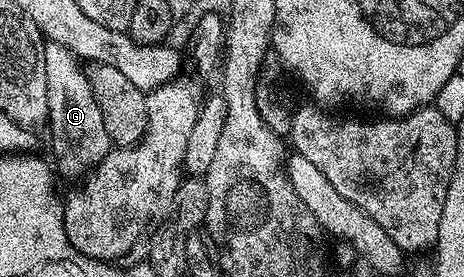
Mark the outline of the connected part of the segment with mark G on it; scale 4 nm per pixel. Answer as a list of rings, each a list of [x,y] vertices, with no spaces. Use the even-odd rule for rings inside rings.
[[[59,42],[46,43],[45,65],[49,106],[47,129],[53,135],[53,152],[57,155],[55,168],[62,177],[81,178],[92,172],[99,162],[103,162],[111,150],[109,135],[103,126],[103,110],[99,110],[88,71],[79,63],[77,55],[67,50],[67,46],[59,46]]]

